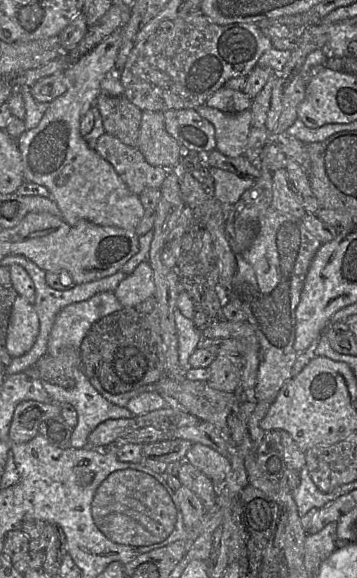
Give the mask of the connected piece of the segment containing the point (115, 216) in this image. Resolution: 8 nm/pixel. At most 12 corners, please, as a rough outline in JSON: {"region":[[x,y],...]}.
{"region":[[122,42],[64,71],[67,90],[17,138],[25,181],[69,224],[135,230],[133,193],[80,133]]}

